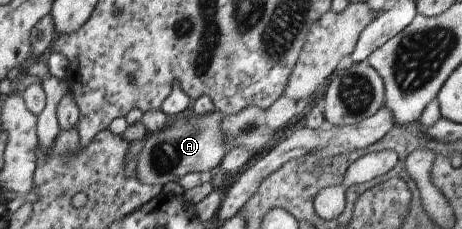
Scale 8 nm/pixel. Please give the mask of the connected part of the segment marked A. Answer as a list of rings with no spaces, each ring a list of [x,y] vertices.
[[[215,109],[209,114],[188,115],[186,112],[174,118],[171,126],[151,134],[146,138],[136,166],[135,174],[143,184],[165,185],[167,182],[179,182],[183,176],[192,172],[207,172],[221,164],[228,151],[227,136],[221,130],[223,112]]]

